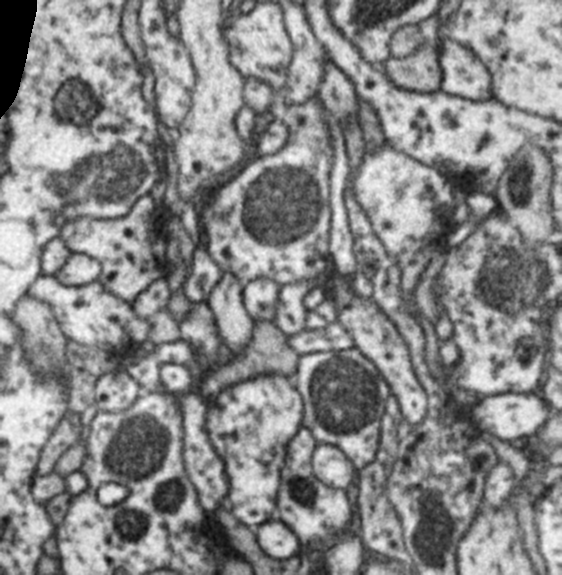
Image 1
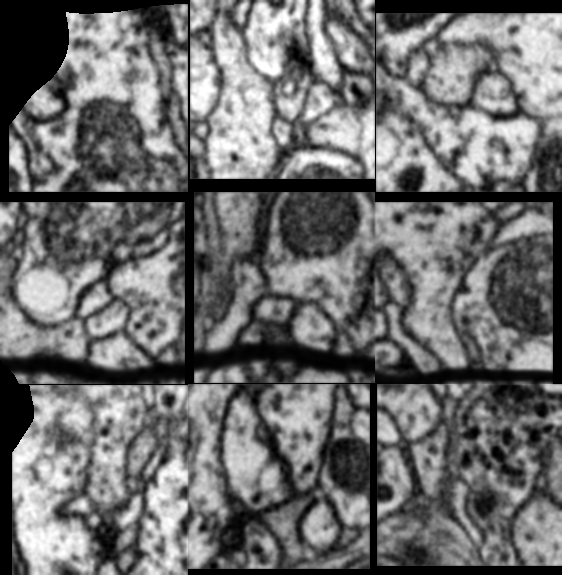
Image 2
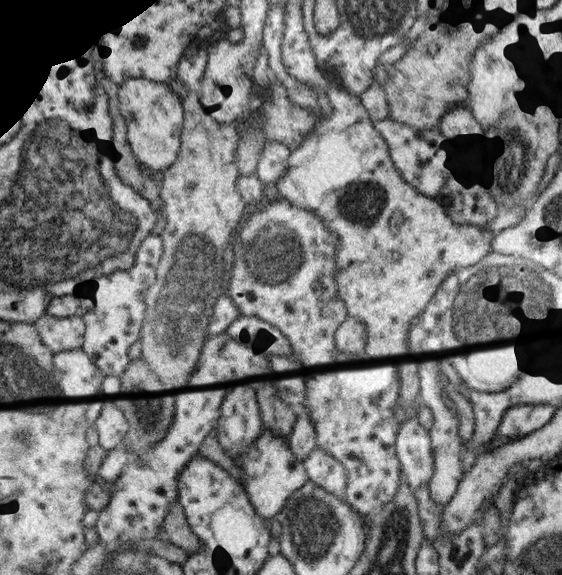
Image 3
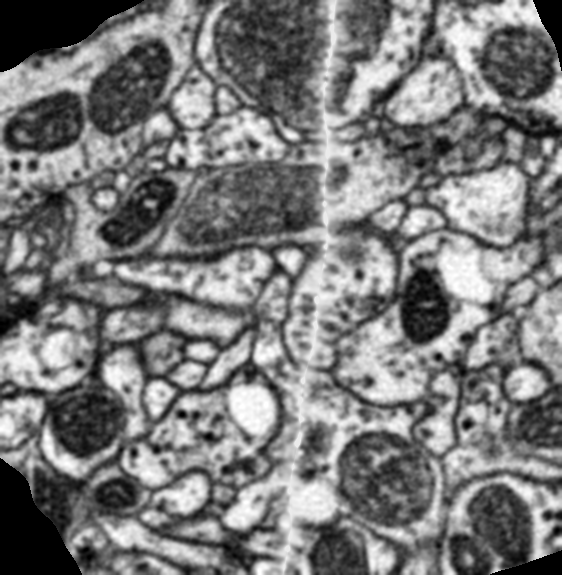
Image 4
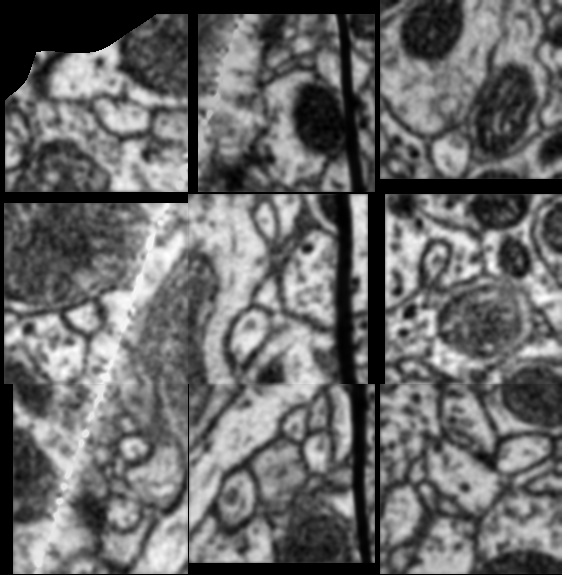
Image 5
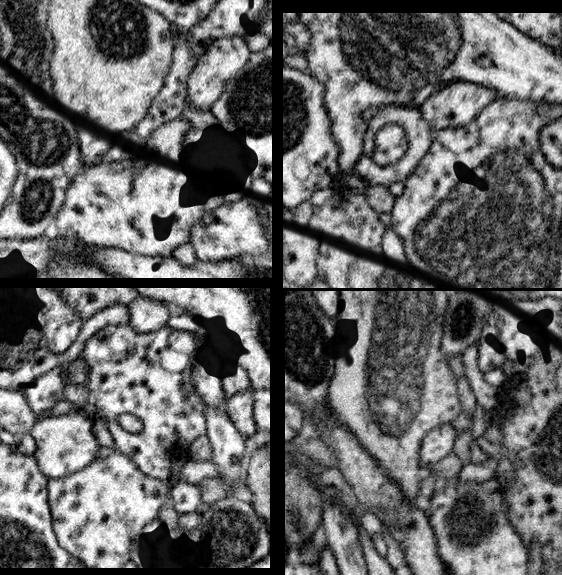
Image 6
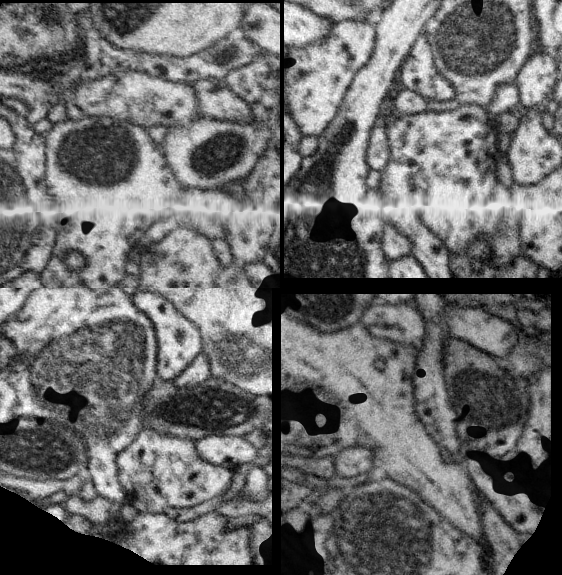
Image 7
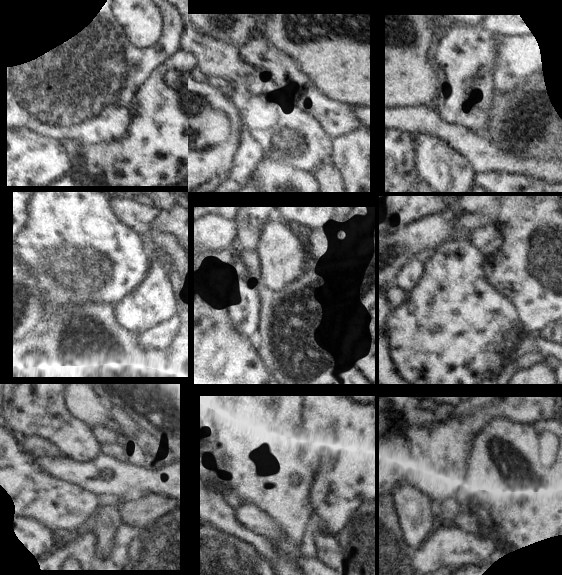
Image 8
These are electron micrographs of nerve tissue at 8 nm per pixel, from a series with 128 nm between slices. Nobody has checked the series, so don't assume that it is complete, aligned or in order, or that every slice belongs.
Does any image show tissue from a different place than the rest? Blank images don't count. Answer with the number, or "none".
none

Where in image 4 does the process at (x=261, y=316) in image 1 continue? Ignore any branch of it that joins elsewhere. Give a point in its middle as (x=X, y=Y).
(x=229, y=359)

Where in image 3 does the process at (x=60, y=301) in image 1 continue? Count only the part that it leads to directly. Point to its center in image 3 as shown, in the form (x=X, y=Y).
(x=78, y=379)

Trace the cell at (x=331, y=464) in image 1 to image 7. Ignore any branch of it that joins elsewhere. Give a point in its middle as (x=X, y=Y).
(x=406, y=272)

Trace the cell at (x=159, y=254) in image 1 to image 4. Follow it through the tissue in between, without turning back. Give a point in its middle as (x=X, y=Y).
(x=243, y=135)

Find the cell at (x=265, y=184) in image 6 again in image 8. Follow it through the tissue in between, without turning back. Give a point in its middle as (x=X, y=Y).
(x=282, y=255)

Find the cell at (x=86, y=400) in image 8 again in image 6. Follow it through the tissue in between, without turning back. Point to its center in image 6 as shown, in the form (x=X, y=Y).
(x=490, y=357)

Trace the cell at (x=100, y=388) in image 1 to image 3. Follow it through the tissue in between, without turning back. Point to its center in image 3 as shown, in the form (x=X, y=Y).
(x=111, y=424)

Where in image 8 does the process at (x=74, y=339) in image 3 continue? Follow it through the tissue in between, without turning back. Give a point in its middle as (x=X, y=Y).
(x=33, y=403)

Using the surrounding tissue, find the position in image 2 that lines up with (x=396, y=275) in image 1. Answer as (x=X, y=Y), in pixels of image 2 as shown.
(x=422, y=291)

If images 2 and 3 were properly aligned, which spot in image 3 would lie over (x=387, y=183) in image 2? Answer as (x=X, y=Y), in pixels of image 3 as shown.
(x=347, y=202)

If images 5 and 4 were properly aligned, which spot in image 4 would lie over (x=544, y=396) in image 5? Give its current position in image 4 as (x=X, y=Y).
(x=339, y=567)

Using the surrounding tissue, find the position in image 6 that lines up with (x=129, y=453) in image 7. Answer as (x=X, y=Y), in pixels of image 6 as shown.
(x=535, y=297)

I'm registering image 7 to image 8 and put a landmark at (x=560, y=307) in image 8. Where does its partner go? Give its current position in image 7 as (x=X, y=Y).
(x=505, y=75)

